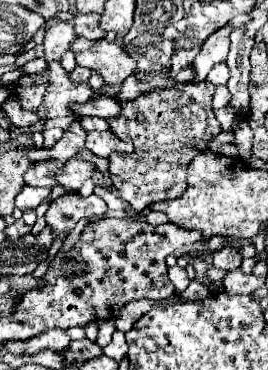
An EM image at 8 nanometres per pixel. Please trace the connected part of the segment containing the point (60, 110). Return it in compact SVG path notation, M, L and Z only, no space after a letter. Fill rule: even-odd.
M48 62L46 70L40 74L34 74L34 78L44 78L48 84L44 102L38 108L40 118L56 118L68 115L70 102L84 102L94 92L88 82L72 82L68 72L62 68L60 62Z

